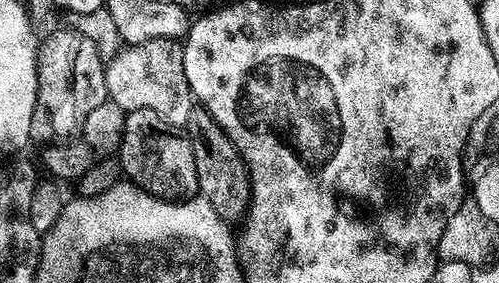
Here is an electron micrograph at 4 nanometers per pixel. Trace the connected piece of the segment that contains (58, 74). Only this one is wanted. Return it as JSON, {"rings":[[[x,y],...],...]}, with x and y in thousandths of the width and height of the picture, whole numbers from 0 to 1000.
{"rings":[[[134,95],[130,106],[114,106],[112,117],[102,117],[94,134],[76,148],[70,180],[70,219],[74,223],[74,343],[70,350],[70,375],[66,378],[66,406],[62,420],[62,488],[64,502],[80,498],[86,519],[102,519],[112,505],[132,505],[144,491],[156,488],[166,466],[166,438],[178,406],[178,392],[186,392],[186,378],[194,378],[202,353],[202,332],[208,325],[206,307],[206,251],[210,240],[208,219],[202,212],[200,191],[194,184],[190,159],[178,141],[170,138],[160,117],[152,117],[144,99]]]}

